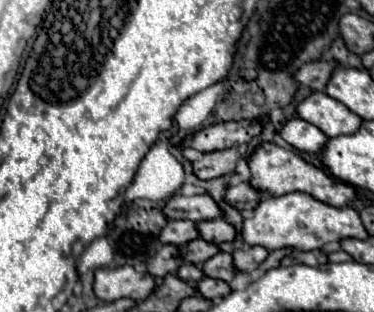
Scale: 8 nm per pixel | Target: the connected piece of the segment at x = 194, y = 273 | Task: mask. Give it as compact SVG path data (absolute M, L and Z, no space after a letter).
M193 263L181 265L181 269L177 271L177 275L179 275L185 283L189 283L189 285L193 285L193 287L197 287L197 283L203 279L203 271L201 271L197 265L193 265Z

